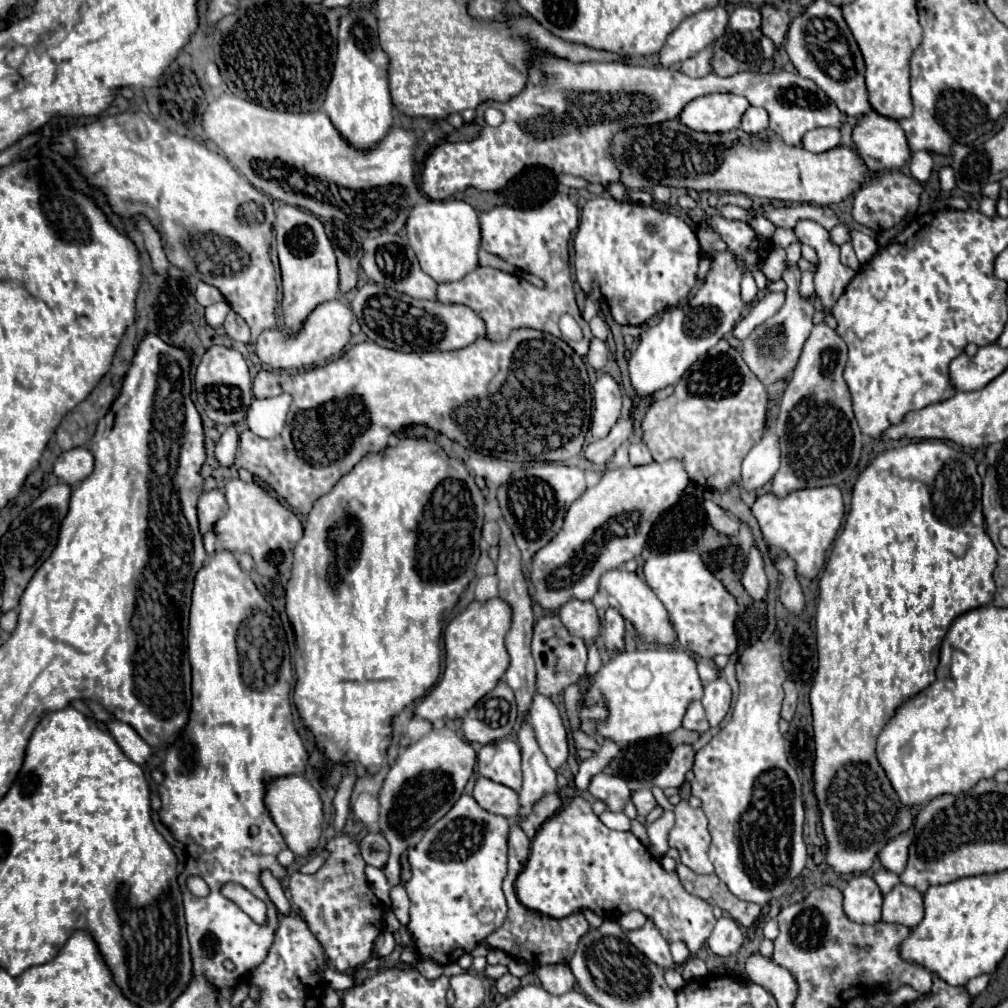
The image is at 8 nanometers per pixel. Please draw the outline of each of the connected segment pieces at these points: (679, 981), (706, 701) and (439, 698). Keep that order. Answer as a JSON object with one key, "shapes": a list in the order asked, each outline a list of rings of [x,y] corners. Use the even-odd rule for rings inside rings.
{"shapes":[[[[670,969],[665,972],[664,975],[667,985],[674,991],[679,991],[686,985],[686,981],[682,975],[674,969]]],[[[724,677],[712,681],[704,687],[702,705],[706,709],[706,717],[708,717],[710,727],[718,727],[720,721],[726,717],[726,713],[730,709],[730,699],[732,699],[732,689]]],[[[494,597],[486,603],[472,601],[464,613],[454,617],[444,631],[446,645],[446,669],[442,679],[416,707],[418,717],[432,723],[440,719],[462,719],[478,699],[496,687],[510,665],[510,655],[506,651],[504,639],[512,625],[512,609],[502,599]]]]}

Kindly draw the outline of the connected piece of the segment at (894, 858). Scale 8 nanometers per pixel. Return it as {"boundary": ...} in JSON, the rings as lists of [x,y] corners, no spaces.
{"boundary":[[[900,833],[896,835],[894,839],[890,839],[882,851],[880,851],[880,861],[882,865],[892,871],[892,873],[902,873],[904,867],[906,867],[906,859],[908,859],[908,845],[912,843],[912,839],[906,835],[906,833]]]}

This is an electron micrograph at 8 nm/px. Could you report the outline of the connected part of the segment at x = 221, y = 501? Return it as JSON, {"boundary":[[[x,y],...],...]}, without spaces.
{"boundary":[[[212,489],[200,495],[198,499],[198,521],[200,521],[200,531],[206,533],[212,529],[212,525],[228,511],[228,503],[224,497],[224,491]]]}

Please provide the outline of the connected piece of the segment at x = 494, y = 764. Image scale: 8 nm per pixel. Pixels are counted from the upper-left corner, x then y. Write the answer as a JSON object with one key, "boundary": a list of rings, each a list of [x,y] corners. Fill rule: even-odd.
{"boundary":[[[500,739],[484,745],[478,753],[478,771],[482,777],[520,791],[522,771],[518,743],[512,739]]]}

